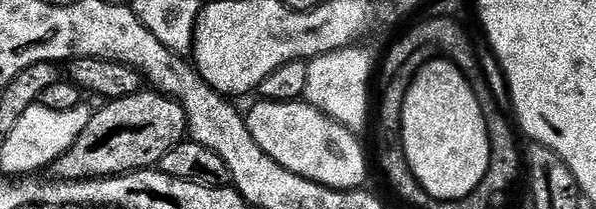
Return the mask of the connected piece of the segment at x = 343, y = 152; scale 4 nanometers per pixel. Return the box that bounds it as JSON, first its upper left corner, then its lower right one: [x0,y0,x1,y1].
[245,100,366,190]

